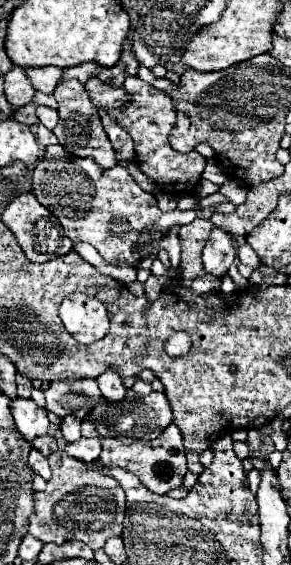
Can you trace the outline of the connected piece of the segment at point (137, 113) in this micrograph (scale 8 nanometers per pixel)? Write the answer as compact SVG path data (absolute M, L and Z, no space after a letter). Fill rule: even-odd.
M136 76L126 78L124 90L132 98L128 100L128 104L124 104L124 108L120 108L120 112L116 112L116 122L132 136L134 150L136 150L136 162L138 162L140 170L150 180L154 180L164 192L170 192L174 196L180 196L178 192L186 194L188 190L196 188L196 184L200 182L200 176L204 172L206 158L200 156L198 152L180 154L170 148L168 136L176 122L176 112L172 108L172 100L168 100L168 96L162 90L156 90L154 86L146 84L144 80L140 80ZM176 188L182 188L182 190L176 190Z

